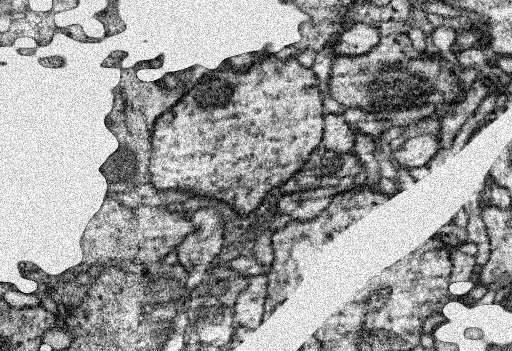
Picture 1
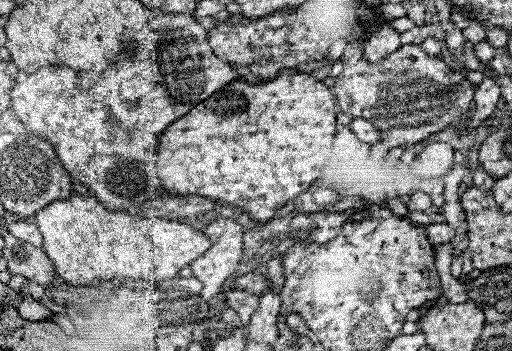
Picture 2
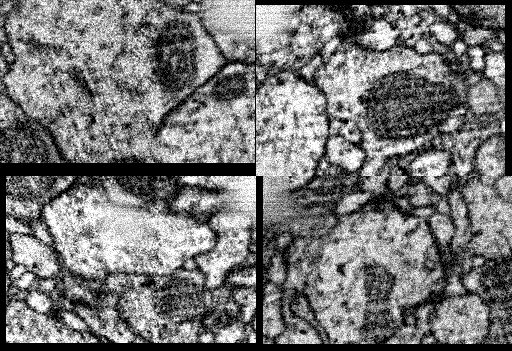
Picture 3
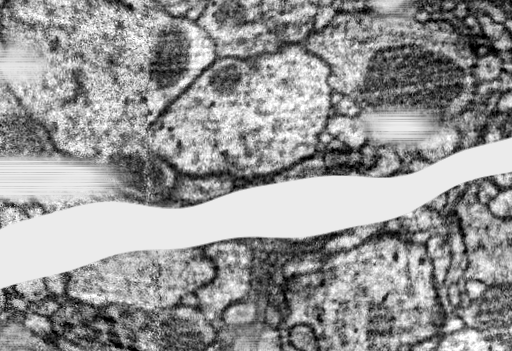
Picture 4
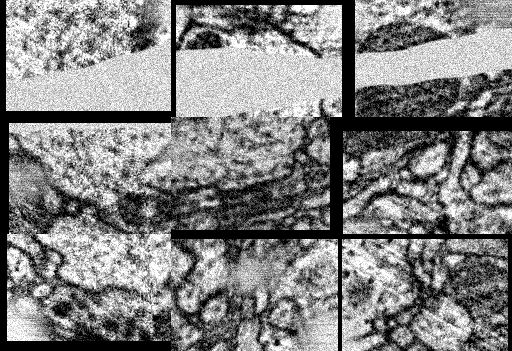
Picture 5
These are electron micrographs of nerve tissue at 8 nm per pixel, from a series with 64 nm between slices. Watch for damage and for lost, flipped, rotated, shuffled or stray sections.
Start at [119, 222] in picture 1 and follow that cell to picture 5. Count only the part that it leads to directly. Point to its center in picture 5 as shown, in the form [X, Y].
[98, 250]

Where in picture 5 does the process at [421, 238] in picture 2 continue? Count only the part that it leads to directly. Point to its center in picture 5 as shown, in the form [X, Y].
[359, 268]

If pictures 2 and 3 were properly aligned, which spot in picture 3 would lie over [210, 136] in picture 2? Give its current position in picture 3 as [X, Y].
[208, 123]

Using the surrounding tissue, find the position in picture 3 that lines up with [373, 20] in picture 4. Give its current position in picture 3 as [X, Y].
[372, 48]

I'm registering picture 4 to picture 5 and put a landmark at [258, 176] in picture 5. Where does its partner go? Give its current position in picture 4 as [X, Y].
[280, 153]

